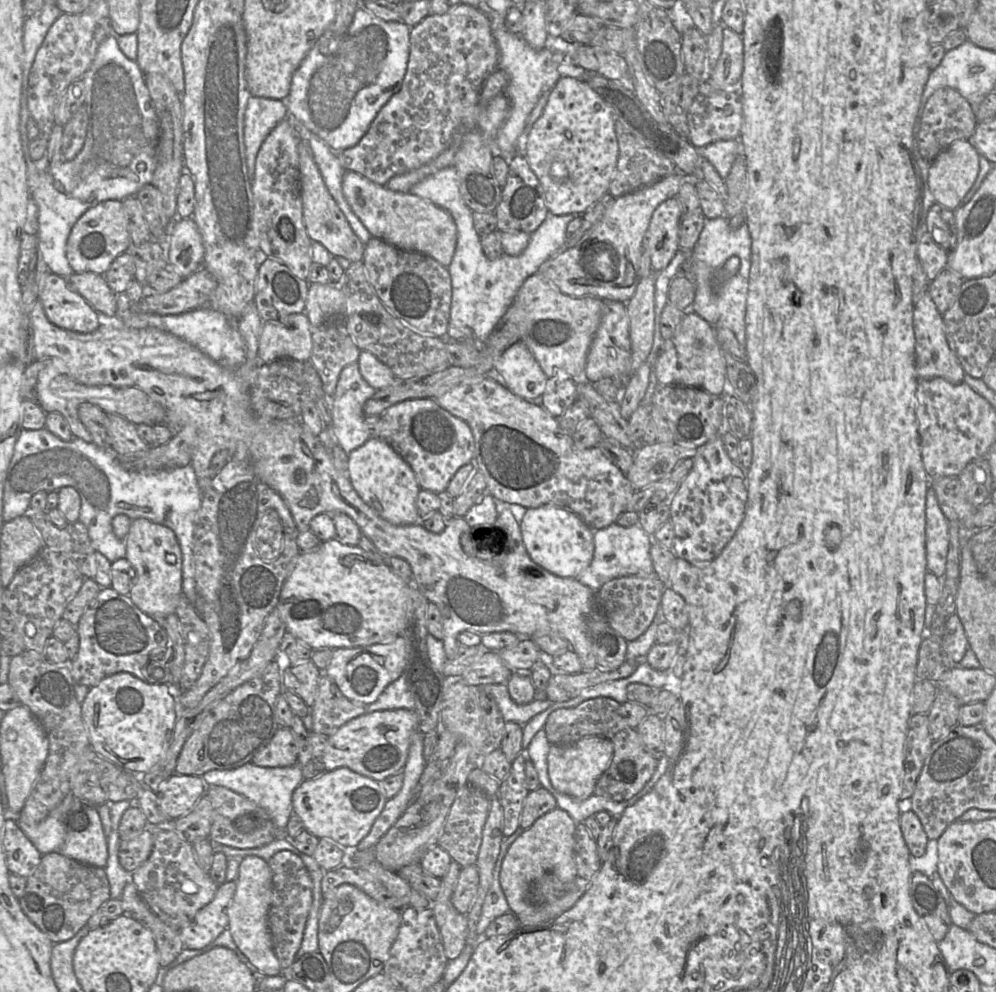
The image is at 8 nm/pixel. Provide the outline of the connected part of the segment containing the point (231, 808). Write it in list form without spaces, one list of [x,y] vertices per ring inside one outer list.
[[[218,785],[208,786],[205,795],[212,805],[212,824],[209,835],[212,843],[237,849],[251,849],[263,847],[278,837],[287,837],[286,830],[278,829],[263,808],[243,795]]]

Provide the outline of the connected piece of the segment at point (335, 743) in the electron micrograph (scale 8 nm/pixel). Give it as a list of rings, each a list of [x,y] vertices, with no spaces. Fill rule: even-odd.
[[[394,709],[365,713],[341,726],[328,736],[328,742],[321,757],[327,771],[348,767],[354,772],[382,781],[402,772],[409,753],[410,738],[418,729],[415,710]]]

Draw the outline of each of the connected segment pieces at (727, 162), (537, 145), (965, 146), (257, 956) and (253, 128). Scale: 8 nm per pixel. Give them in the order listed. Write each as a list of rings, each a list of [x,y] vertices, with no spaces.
[[[720,140],[707,146],[696,148],[699,156],[708,160],[720,177],[725,180],[736,158],[742,154],[742,146],[737,140]]]
[[[561,77],[527,137],[525,158],[541,184],[548,211],[557,216],[584,214],[605,194],[619,156],[613,114],[584,81]]]
[[[956,140],[929,169],[928,184],[936,203],[955,211],[979,173],[980,154],[968,140]]]
[[[243,857],[236,879],[236,891],[228,908],[228,930],[242,954],[265,976],[283,973],[272,945],[268,928],[268,913],[272,902],[272,872],[264,859]]]
[[[255,96],[248,99],[244,114],[244,144],[248,175],[252,183],[259,149],[272,129],[287,118],[287,113],[285,100]]]

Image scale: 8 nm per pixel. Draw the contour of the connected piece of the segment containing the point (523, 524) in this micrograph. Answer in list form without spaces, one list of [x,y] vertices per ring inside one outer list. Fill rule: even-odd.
[[[551,505],[528,508],[520,521],[520,529],[533,562],[556,576],[577,578],[593,559],[594,531],[571,511]]]

